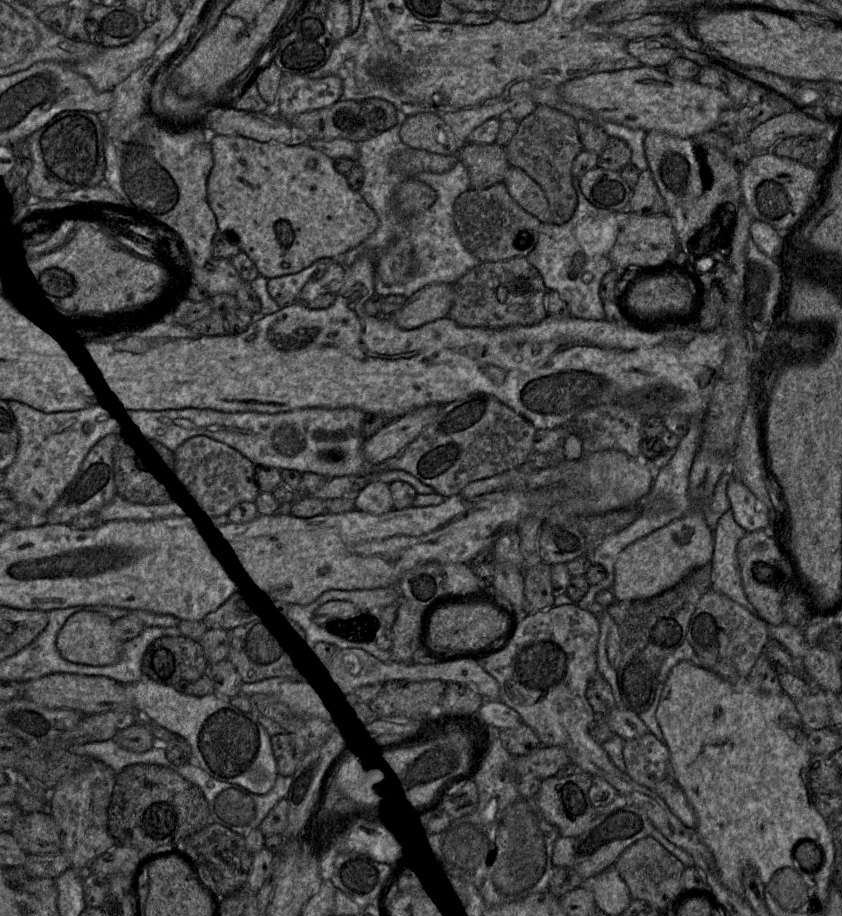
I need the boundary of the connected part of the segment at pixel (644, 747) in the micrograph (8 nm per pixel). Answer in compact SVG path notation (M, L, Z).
M651 732L626 740L623 748L626 773L638 784L654 789L668 772L670 752Z

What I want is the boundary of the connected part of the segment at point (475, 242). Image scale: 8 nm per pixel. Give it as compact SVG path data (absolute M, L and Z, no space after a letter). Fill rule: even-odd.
M504 182L462 193L454 203L454 223L462 244L480 262L526 257L535 248L540 232L540 221L513 200Z

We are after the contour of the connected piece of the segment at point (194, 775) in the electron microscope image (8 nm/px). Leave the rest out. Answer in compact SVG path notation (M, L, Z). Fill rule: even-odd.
M188 762L182 766L174 767L174 769L200 789L208 803L210 822L223 825L243 836L261 825L271 809L280 800L286 798L292 784L292 777L278 774L273 788L266 794L257 795L237 784L215 779L194 762Z

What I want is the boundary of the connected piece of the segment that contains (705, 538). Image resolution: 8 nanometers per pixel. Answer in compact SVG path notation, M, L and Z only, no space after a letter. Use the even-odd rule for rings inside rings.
M697 507L625 547L614 566L612 592L615 600L644 599L678 584L694 569L711 563L714 534Z

